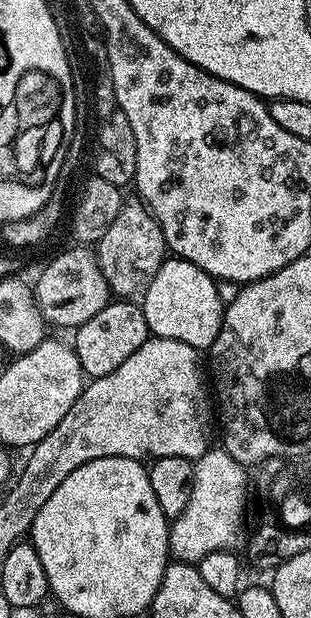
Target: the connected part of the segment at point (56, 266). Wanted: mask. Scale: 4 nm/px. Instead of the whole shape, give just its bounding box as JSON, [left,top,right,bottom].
[34,247,110,331]

